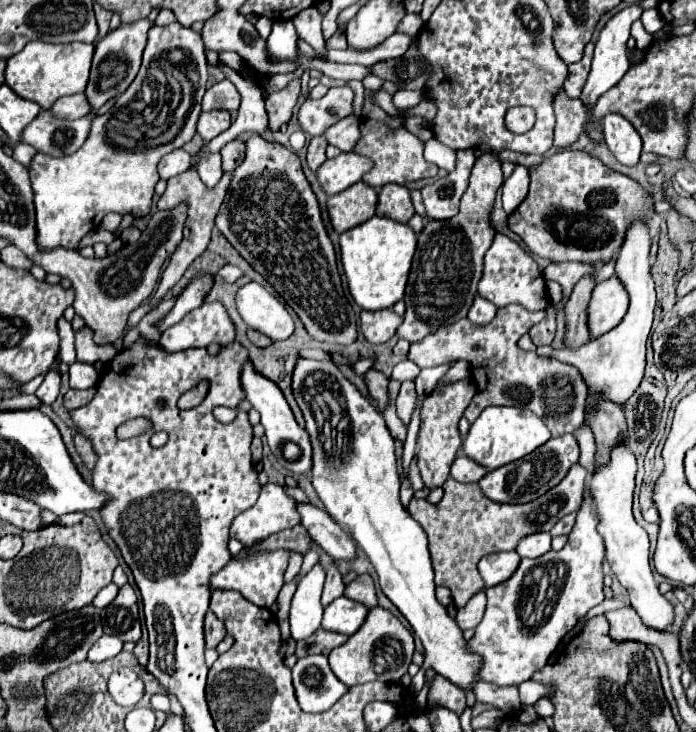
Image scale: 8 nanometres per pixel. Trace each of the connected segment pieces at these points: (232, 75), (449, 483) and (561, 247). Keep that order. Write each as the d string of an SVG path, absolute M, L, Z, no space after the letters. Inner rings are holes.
M220 62L220 70L238 88L238 92L242 96L242 104L238 108L236 122L226 132L222 132L220 136L216 136L208 144L204 144L204 152L218 152L224 144L228 144L230 140L234 140L242 132L258 132L266 140L277 142L266 130L268 116L266 116L266 110L264 110L264 98L262 98L258 82L246 80L240 72L232 70L230 66L226 66L222 62Z
M576 463L558 486L554 486L534 502L520 506L496 504L480 492L478 483L456 482L452 478L446 480L444 498L438 504L430 504L424 498L412 498L408 504L408 512L428 534L432 566L436 572L436 586L450 588L454 606L462 608L472 594L484 588L484 582L476 568L478 560L492 552L514 550L518 540L526 534L550 532L550 528L562 516L580 508L587 475L588 472Z
M562 150L544 156L544 162L530 168L530 192L526 200L508 216L508 226L516 232L530 252L548 258L550 262L610 262L618 256L628 228L640 220L650 222L654 214L654 196L646 192L636 180L610 170L600 158L582 150Z

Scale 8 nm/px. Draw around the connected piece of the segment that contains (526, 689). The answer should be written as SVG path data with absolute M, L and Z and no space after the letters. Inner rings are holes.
M526 680L524 684L520 684L520 686L518 686L518 694L520 694L522 706L534 704L534 702L536 702L538 698L542 698L542 696L550 698L550 696L548 696L548 688L540 686L540 684L534 682L534 680Z

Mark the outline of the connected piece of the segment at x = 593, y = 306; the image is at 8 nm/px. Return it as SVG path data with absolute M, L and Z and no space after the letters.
M618 278L596 284L588 304L588 330L592 338L606 334L620 324L628 310L628 294Z

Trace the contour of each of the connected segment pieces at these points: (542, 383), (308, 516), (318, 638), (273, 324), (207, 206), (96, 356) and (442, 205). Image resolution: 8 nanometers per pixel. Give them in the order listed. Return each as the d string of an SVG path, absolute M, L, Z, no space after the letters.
M510 304L510 306L500 308L496 318L488 326L474 326L474 324L470 324L468 318L464 318L460 322L454 322L450 326L440 328L438 332L430 334L422 342L412 344L408 352L408 359L417 364L421 369L446 364L449 363L449 360L454 360L454 358L470 362L478 394L472 398L470 406L464 412L468 422L474 422L480 416L480 412L484 408L488 408L488 406L518 406L518 408L532 410L548 426L552 424L552 436L562 436L566 432L576 430L584 422L584 410L582 410L584 400L586 400L584 380L582 380L580 372L574 366L558 362L558 360L550 360L550 358L544 358L544 356L538 356L536 352L524 352L516 344L518 338L522 334L526 334L528 328L532 328L532 324L540 322L544 316L546 316L546 312L528 312L526 308L522 308L518 304Z
M298 502L296 510L300 512L302 526L308 530L308 534L336 562L340 562L340 560L354 560L356 558L354 540L324 510L320 510L320 508L316 508L314 504L308 504L308 502Z
M316 630L314 636L310 640L300 640L296 642L296 658L304 658L308 654L324 654L328 656L332 648L344 644L348 640L348 636L338 634L338 632L328 632L328 630Z
M248 282L238 288L236 306L248 328L258 330L272 340L284 340L294 332L294 322L284 304L258 282Z
M186 170L184 174L174 176L174 178L168 180L168 188L166 188L164 196L158 200L158 208L160 208L160 210L162 210L162 208L172 208L172 206L176 206L178 202L188 200L190 208L188 208L186 228L183 230L183 239L178 246L178 250L172 254L168 266L166 266L164 272L162 272L162 280L160 280L160 284L158 284L158 290L156 290L156 294L154 294L152 302L150 302L150 304L142 304L140 308L134 310L134 314L128 318L128 324L126 324L126 328L124 328L124 336L126 336L128 330L134 328L134 326L142 320L142 316L148 314L148 312L152 310L152 306L156 306L158 300L160 300L160 298L162 298L162 296L164 296L164 294L166 294L166 292L168 292L180 278L182 278L184 270L192 264L192 260L194 260L196 256L200 256L200 254L206 250L206 246L208 246L208 242L210 242L210 232L212 232L212 228L214 228L216 212L218 212L218 208L220 208L220 204L222 204L222 200L224 200L224 194L226 194L228 186L230 186L230 174L228 174L228 172L222 176L220 184L218 184L216 188L212 188L212 190L208 190L208 188L202 184L198 172L194 172L194 170Z
M82 326L80 330L74 332L76 336L76 360L78 362L88 362L88 364L96 364L96 362L108 362L118 350L112 346L96 346L92 330L88 326Z
M460 150L456 168L436 182L422 188L422 198L426 206L428 218L434 220L448 220L458 214L460 198L468 188L470 170L476 162L476 156L472 150Z

